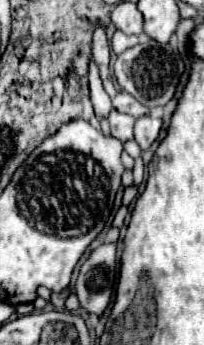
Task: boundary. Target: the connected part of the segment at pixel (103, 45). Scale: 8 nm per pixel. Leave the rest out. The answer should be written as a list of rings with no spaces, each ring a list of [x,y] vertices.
[[[97,28],[93,34],[93,60],[101,72],[101,80],[103,80],[103,88],[105,92],[113,98],[117,94],[113,80],[111,80],[111,72],[109,72],[109,42],[105,38],[105,30]]]

